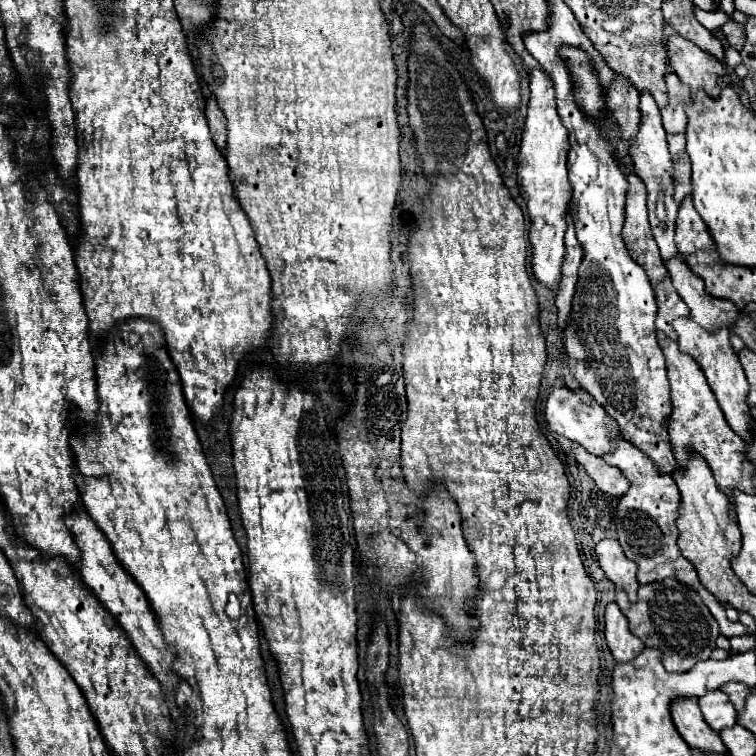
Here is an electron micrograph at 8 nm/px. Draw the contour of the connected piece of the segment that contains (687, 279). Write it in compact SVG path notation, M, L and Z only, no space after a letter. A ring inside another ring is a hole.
M680 252L676 256L672 256L670 260L666 260L664 264L672 276L676 292L688 304L690 318L694 322L698 322L706 330L714 330L720 324L730 326L736 320L738 308L730 300L720 300L720 298L708 296L704 290L702 278L690 270L690 266L686 264L686 260Z

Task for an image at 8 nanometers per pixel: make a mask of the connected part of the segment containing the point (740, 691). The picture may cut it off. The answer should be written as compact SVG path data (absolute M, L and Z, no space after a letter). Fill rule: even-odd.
M728 682L728 684L724 684L720 690L730 696L730 702L734 704L736 712L740 712L740 710L744 708L744 698L746 698L746 694L752 692L748 686L744 686L744 684L740 684L740 682Z

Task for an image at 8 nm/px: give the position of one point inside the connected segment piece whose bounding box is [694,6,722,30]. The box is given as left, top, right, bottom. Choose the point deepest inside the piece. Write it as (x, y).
(709, 20)

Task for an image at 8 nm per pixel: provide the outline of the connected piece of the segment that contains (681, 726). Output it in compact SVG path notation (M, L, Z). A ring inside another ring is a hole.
M696 696L676 698L670 706L670 712L672 712L676 730L690 744L690 748L704 750L704 752L726 752L726 746L722 744L720 734L706 724L698 708Z

